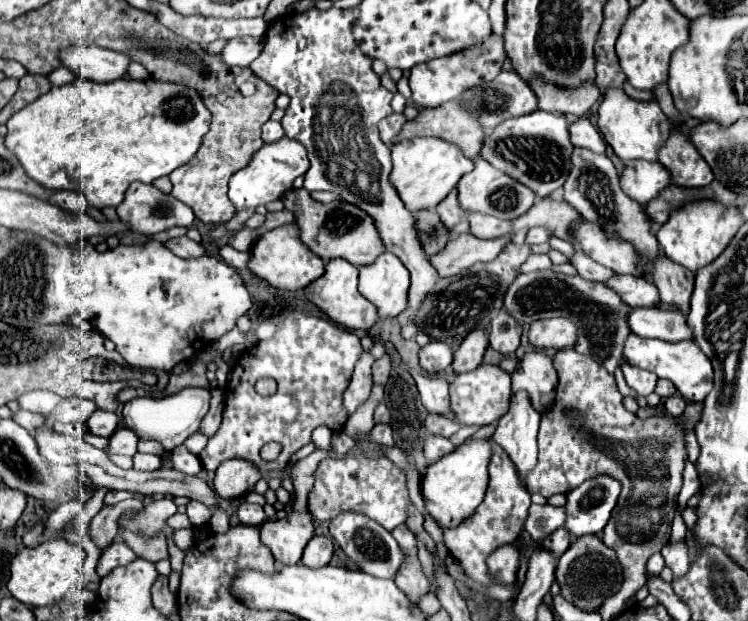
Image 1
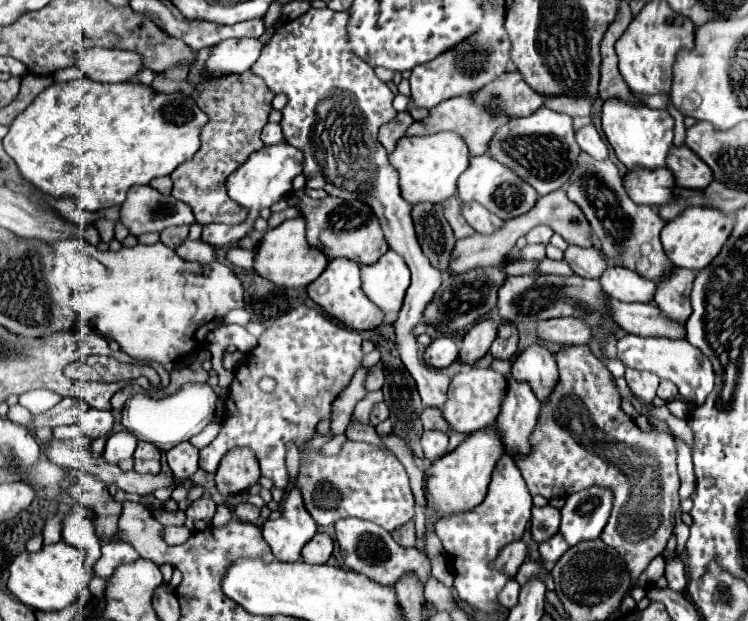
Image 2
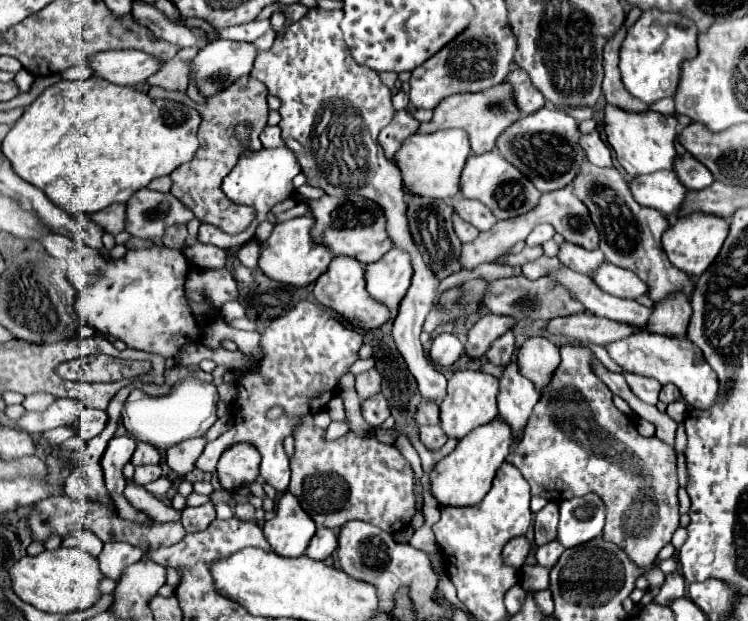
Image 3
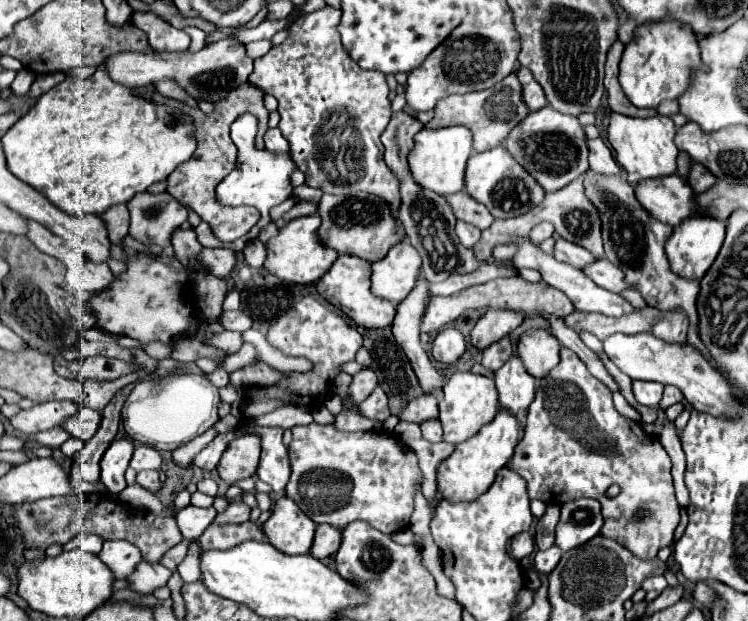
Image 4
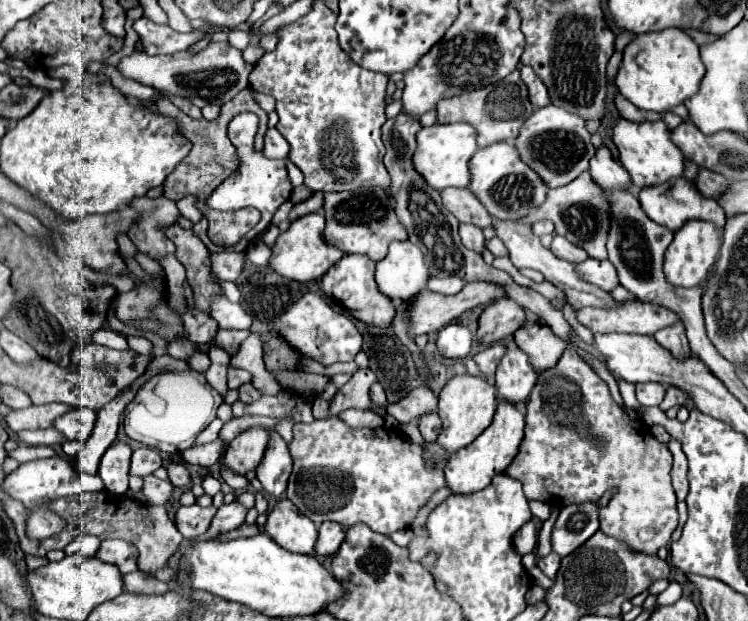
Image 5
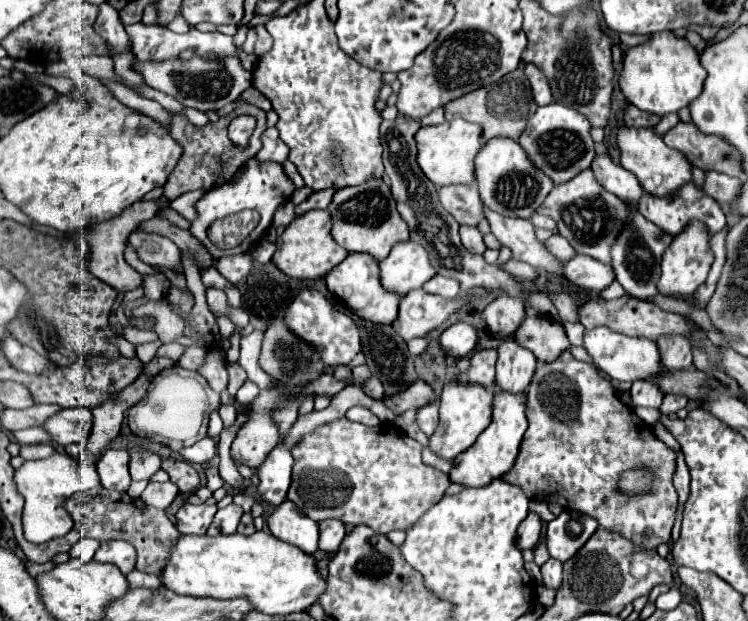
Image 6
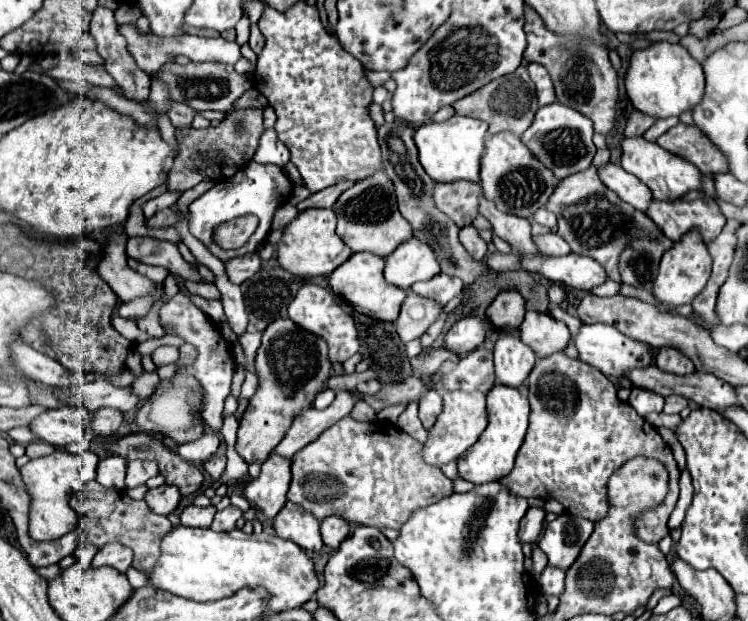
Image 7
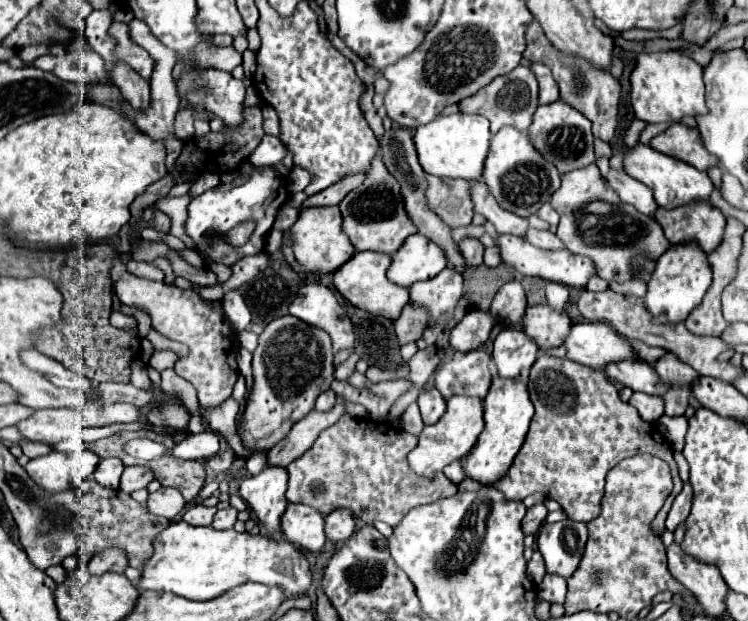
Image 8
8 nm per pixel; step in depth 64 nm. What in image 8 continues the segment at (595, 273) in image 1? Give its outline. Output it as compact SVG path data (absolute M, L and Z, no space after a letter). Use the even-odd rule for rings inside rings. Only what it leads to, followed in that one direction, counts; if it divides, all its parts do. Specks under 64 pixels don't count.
M530 228L526 232L526 242L534 244L536 248L542 248L542 250L562 250L564 248L562 240L550 230L534 230L534 228Z

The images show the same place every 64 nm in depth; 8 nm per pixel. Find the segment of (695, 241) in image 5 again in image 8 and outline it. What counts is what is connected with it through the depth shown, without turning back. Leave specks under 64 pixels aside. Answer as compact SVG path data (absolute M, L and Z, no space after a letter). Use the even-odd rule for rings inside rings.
M676 244L670 246L668 252L664 252L658 258L656 270L648 282L648 292L646 292L646 308L654 316L654 322L684 322L686 316L696 308L706 290L712 284L712 272L708 264L708 254L702 248L696 248L696 244Z

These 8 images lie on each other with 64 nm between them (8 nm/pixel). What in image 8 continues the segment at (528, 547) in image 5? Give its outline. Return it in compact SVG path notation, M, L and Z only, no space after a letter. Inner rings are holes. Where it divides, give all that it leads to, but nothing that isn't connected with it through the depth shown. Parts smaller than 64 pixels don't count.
M536 504L536 506L528 508L528 512L526 512L524 520L522 520L522 532L534 536L540 530L542 522L546 520L546 514L548 514L548 510L546 510L544 504Z

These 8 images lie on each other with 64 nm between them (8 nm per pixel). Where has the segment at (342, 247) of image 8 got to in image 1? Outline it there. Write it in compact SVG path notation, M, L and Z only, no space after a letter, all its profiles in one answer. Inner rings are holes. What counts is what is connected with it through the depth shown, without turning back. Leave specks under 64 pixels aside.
M296 224L274 228L266 232L260 240L256 240L256 244L250 250L248 268L254 276L266 280L270 286L280 290L290 290L290 292L306 288L310 282L314 282L324 274L324 262L300 242L300 232Z

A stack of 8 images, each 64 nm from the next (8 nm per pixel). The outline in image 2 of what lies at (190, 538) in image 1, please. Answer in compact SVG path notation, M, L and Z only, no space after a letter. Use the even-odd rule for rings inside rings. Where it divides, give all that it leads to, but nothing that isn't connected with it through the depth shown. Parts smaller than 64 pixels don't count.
M170 526L170 528L164 528L164 540L170 544L170 546L176 546L176 544L182 544L184 540L188 540L192 532L188 532L188 528L184 526Z

